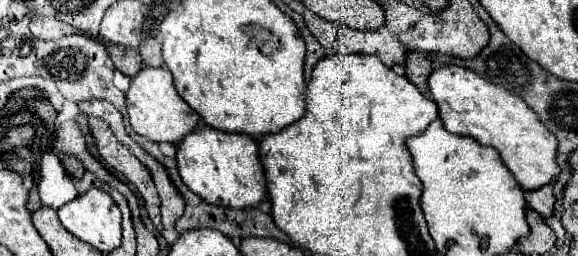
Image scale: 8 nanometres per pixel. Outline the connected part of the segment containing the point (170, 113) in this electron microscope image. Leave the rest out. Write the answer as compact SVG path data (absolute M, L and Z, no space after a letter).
M143 66L131 80L131 86L125 94L125 106L133 130L155 142L179 144L199 124L199 114L189 108L187 102L177 94L173 86L173 76L165 68Z

